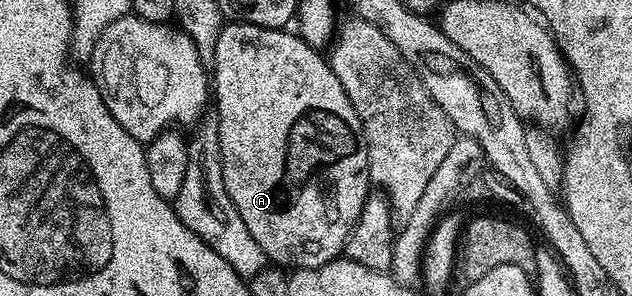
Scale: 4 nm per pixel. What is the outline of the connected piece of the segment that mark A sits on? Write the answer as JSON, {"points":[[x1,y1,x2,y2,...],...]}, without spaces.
{"points":[[225,22,218,34,217,47,210,60,210,79,214,84,214,118,218,125,220,138,220,156,222,157,222,181,226,181,226,193,230,193,230,201,234,201,234,209,246,221,246,229,250,229,250,237,258,241,265,256,273,264,284,269,299,269,302,267,317,267,326,265,331,259,341,258,344,242,350,237,354,225,364,208,370,194,368,176,367,145,364,143,362,125,358,113,354,111,350,99,346,95,342,82,338,81,329,60,317,48,312,47,299,34,288,29,274,27,259,27,249,23]]}

